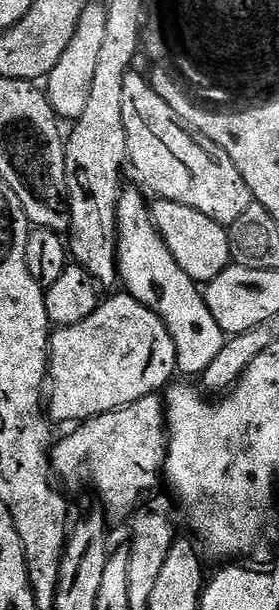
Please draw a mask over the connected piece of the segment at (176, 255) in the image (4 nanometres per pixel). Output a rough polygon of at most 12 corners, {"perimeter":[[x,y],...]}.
{"perimeter":[[155,199],[173,261],[206,285],[232,266],[224,224]]}

